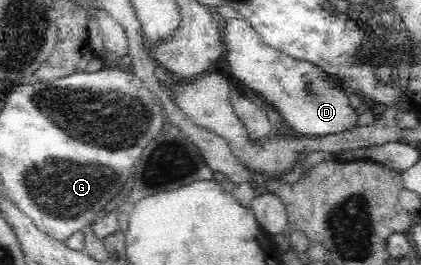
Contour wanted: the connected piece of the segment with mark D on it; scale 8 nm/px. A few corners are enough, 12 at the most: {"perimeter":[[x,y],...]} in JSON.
{"perimeter":[[243,17],[221,32],[231,74],[288,129],[359,127],[321,67],[271,48]]}

